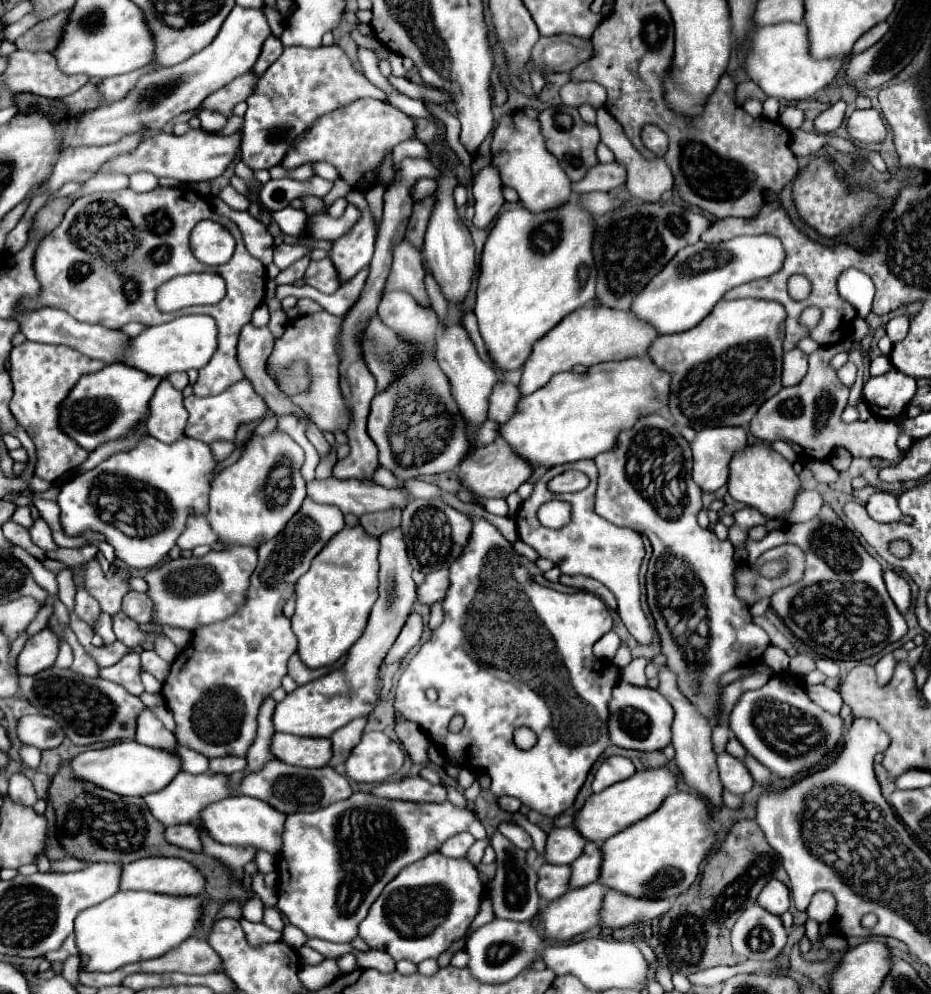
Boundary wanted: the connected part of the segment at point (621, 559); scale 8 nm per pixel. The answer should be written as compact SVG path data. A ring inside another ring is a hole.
M583 459L583 461L575 461L575 463L565 463L565 465L557 465L551 467L533 487L533 493L527 501L523 501L521 509L517 511L517 533L519 539L525 541L527 545L531 545L539 557L553 561L561 573L565 575L585 575L585 577L593 577L597 581L601 581L617 599L617 613L623 619L625 627L629 629L629 633L643 645L647 645L653 637L651 629L649 629L649 621L641 609L641 587L639 587L639 567L645 555L645 547L641 541L641 535L633 529L625 529L625 527L617 527L609 521L605 521L603 517L599 517L595 513L595 491L597 491L597 467L593 459ZM567 469L579 469L589 477L589 485L577 493L565 493L565 495L553 495L547 489L547 481ZM551 499L559 499L559 501L567 501L571 505L571 521L561 527L561 529L549 529L543 527L537 519L537 509L551 501Z

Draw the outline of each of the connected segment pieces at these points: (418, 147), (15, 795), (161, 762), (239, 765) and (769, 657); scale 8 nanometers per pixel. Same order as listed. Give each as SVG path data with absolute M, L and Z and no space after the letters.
M407 139L393 149L393 157L395 157L395 165L397 165L397 161L401 161L401 157L429 157L429 151L419 139Z
M15 773L9 777L9 797L21 805L35 805L37 801L33 783L23 773Z
M123 741L105 749L89 749L71 759L73 779L83 779L101 789L125 797L141 797L153 791L161 791L177 773L179 773L177 755L139 745L135 741Z
M221 757L221 759L211 759L209 761L209 769L217 771L217 773L235 773L235 771L245 771L247 767L247 759L241 757Z
M771 645L771 647L765 651L763 659L765 659L765 663L767 663L775 673L785 673L785 671L789 669L789 657L787 657L787 653L785 653L783 649L775 647L775 645Z

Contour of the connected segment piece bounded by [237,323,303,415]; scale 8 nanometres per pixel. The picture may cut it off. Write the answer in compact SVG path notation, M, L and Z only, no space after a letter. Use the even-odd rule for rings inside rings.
M247 323L241 329L239 335L239 347L237 347L237 361L241 363L241 371L245 379L253 383L253 389L265 399L265 403L271 407L273 413L285 415L285 413L299 413L303 411L293 405L277 387L277 383L265 373L265 363L273 351L273 335L267 327L253 327Z

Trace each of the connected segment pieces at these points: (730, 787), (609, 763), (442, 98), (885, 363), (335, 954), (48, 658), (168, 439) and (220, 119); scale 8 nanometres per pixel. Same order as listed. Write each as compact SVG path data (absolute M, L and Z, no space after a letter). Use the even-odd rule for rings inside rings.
M729 753L717 755L717 769L723 789L733 795L745 795L753 787L753 777L749 775L743 761L735 759Z
M611 755L607 757L597 773L595 773L595 779L593 779L593 792L599 793L619 781L625 781L629 779L631 775L635 773L635 767L633 763L627 759L627 757L621 757L621 755Z
M389 77L389 83L395 85L401 93L422 101L430 100L434 103L443 104L453 99L453 95L424 85L417 85L407 81L405 77Z
M881 355L877 359L873 359L870 362L869 372L871 377L877 377L877 375L885 375L891 371L891 359L887 355Z
M309 938L306 945L315 949L319 953L322 953L325 958L336 959L341 955L354 951L354 949L348 943L331 943L317 938Z
M43 629L37 635L33 635L17 657L17 673L37 675L37 671L51 667L59 651L59 641L61 639L55 635L53 629Z
M163 379L149 401L147 433L163 443L173 443L183 435L185 423L187 411L183 407L183 395Z
M205 109L199 111L197 117L201 119L201 127L205 131L221 131L225 127L225 121L227 121L219 111L205 111Z

